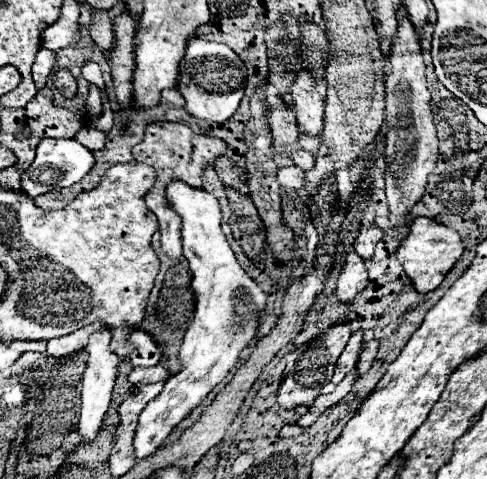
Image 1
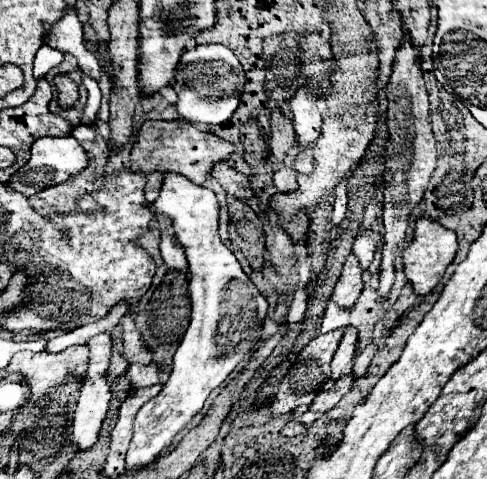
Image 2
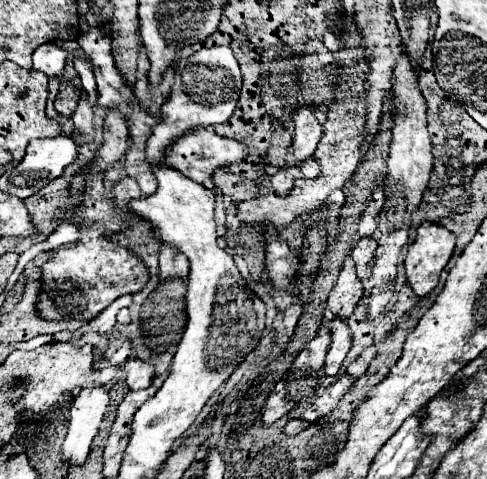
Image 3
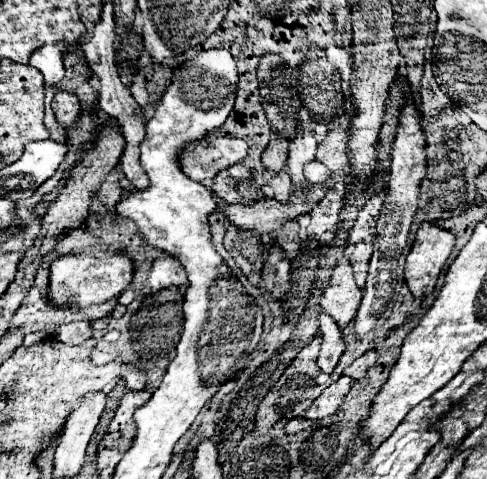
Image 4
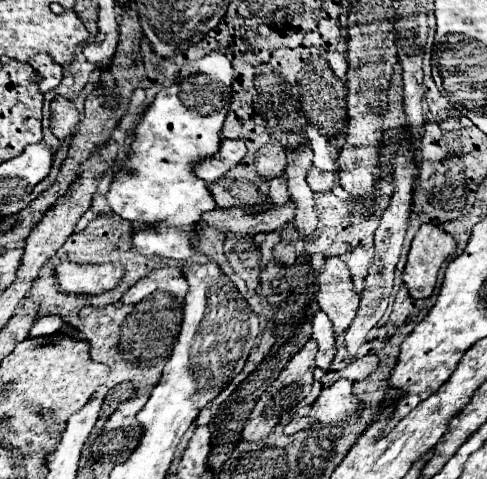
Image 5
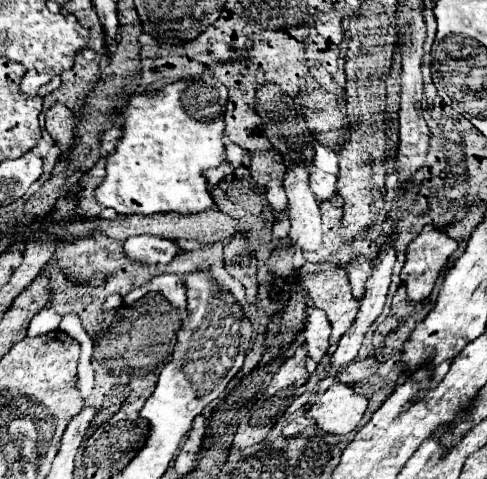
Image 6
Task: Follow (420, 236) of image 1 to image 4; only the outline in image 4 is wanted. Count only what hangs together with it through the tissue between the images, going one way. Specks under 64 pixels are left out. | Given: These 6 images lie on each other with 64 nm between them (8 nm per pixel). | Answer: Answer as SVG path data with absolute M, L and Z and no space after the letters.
M432 222L420 224L412 250L406 258L404 270L404 280L416 298L432 294L438 274L444 262L448 260L452 248L454 248L452 232L438 228Z

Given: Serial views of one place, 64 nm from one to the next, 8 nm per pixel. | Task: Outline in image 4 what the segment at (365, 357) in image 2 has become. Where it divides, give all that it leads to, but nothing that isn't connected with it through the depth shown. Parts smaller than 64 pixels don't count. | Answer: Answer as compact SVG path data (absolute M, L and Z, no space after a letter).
M372 350L372 352L366 352L364 356L360 356L356 362L352 362L346 370L344 370L344 376L350 376L350 378L354 378L354 380L358 380L358 378L362 378L366 372L368 372L368 368L372 366L372 364L376 364L376 360L378 360L378 354Z

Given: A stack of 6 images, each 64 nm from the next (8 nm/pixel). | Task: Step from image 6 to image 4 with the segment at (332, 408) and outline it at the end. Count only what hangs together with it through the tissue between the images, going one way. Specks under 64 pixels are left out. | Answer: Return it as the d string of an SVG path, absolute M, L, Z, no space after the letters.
M340 376L338 382L334 382L332 386L324 388L322 394L312 402L312 406L306 410L306 418L312 420L322 420L328 416L334 416L336 410L340 408L344 396L350 392L352 388L352 378L348 376Z

